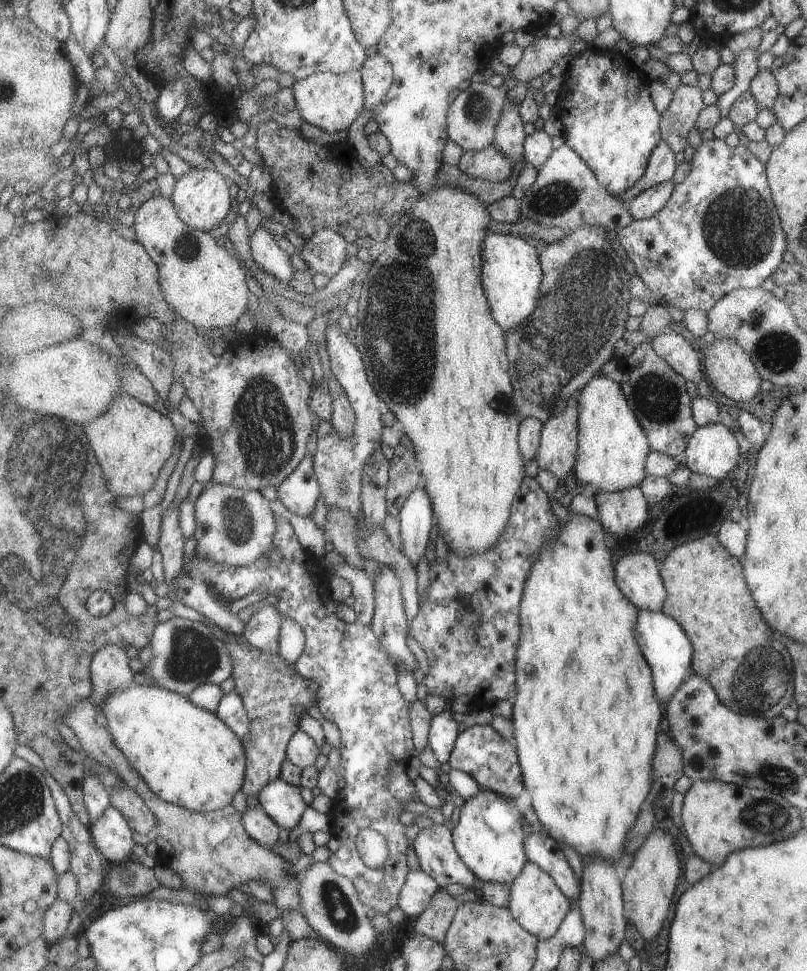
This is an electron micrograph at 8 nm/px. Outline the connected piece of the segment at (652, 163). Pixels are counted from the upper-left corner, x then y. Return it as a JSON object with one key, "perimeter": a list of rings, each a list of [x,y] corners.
{"perimeter":[[[663,139],[649,160],[649,167],[645,172],[645,177],[641,178],[641,181],[638,181],[636,186],[631,186],[629,190],[625,190],[623,196],[619,196],[621,202],[625,202],[626,205],[630,206],[639,194],[645,193],[645,190],[671,181],[671,178],[677,172],[675,154],[673,148]]]}

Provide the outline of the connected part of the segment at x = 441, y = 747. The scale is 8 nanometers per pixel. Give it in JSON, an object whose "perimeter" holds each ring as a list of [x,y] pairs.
{"perimeter":[[[451,709],[444,710],[433,718],[428,743],[440,764],[450,763],[460,736],[458,722],[458,716]]]}

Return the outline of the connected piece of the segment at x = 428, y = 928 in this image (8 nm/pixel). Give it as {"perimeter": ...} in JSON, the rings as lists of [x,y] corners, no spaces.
{"perimeter":[[[439,890],[431,905],[418,917],[414,927],[414,934],[429,936],[437,940],[441,946],[445,946],[446,938],[451,929],[453,920],[456,918],[460,903],[457,898]]]}

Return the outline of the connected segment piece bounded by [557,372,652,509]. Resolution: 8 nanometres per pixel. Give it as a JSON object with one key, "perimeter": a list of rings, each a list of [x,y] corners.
{"perimeter":[[[602,372],[593,376],[577,396],[580,410],[579,451],[576,464],[577,492],[557,500],[559,506],[571,506],[577,495],[595,497],[601,492],[620,492],[641,484],[647,478],[645,464],[652,452],[650,440],[636,412],[629,405],[622,382],[615,382]]]}

